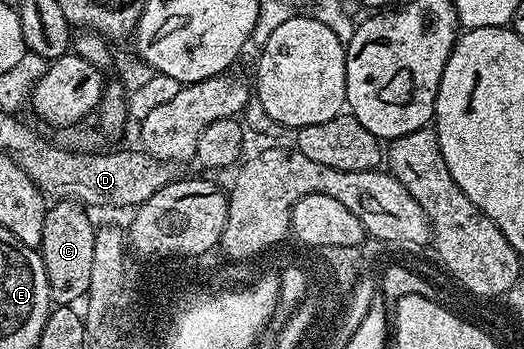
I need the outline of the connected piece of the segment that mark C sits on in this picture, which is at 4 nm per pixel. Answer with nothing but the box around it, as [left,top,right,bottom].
[37,199,94,305]

